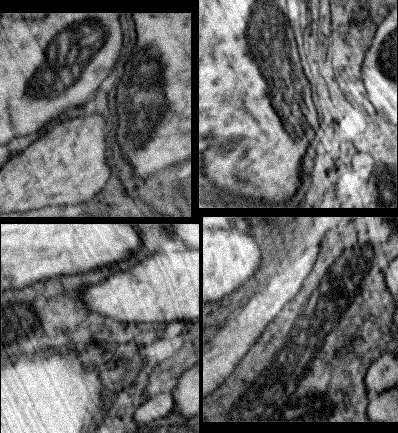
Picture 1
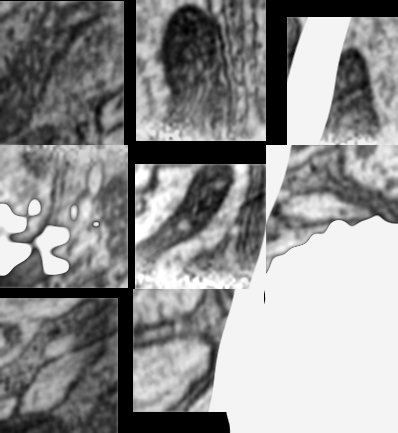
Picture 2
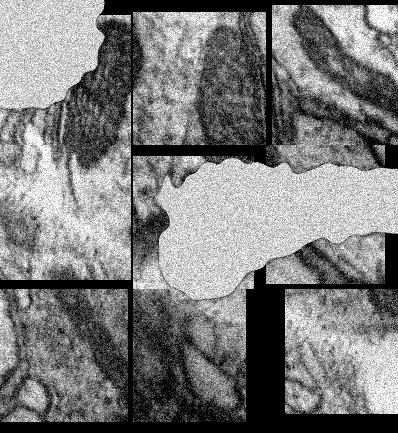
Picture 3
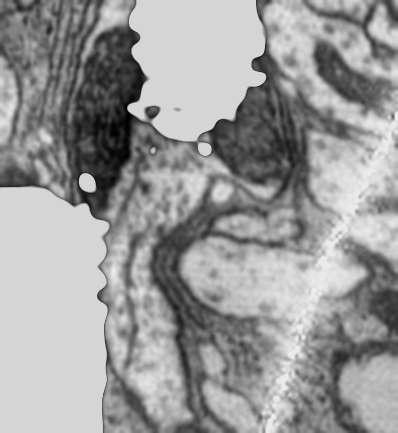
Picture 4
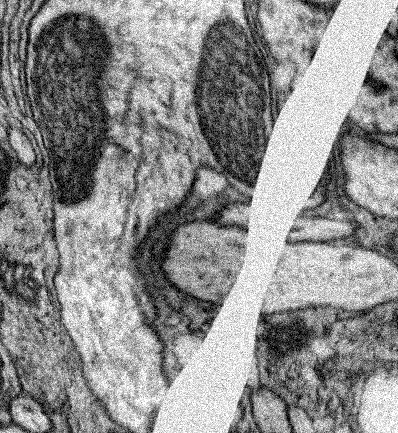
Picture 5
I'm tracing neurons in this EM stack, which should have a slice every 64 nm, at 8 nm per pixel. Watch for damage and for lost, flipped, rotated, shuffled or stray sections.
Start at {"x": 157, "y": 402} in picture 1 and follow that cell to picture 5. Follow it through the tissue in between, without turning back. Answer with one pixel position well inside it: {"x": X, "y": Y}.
{"x": 302, "y": 427}

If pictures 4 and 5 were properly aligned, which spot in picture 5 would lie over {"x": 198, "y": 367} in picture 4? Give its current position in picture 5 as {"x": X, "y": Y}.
{"x": 165, "y": 348}

